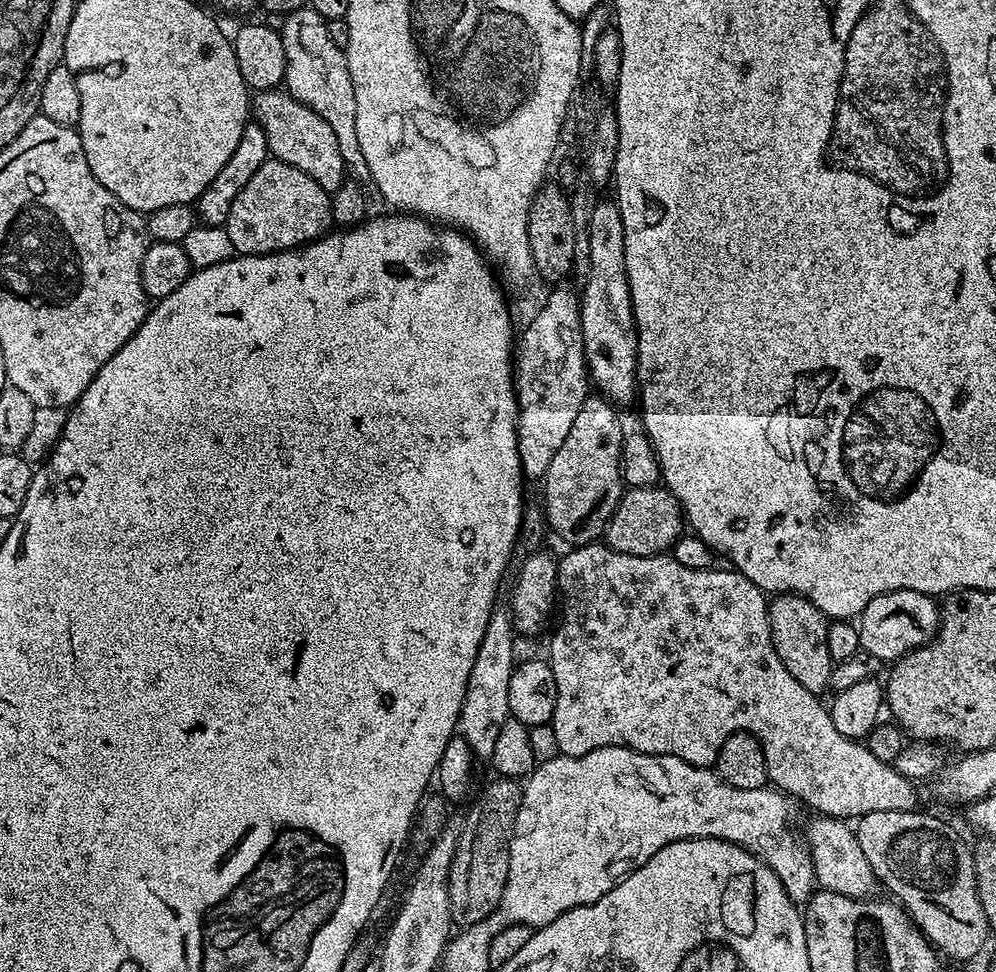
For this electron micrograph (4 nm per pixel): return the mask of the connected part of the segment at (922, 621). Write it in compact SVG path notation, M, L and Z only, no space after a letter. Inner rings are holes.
M905 588L883 592L860 611L858 627L863 651L874 654L881 662L895 662L936 635L940 629L940 604L924 592Z

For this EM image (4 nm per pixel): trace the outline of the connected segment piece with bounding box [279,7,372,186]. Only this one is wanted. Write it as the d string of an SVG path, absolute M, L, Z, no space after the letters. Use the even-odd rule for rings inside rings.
M310 7L287 13L285 26L279 33L282 46L286 50L284 84L287 92L306 106L310 106L310 110L314 110L314 114L318 114L318 118L324 119L330 125L330 130L334 130L334 138L338 138L338 150L342 150L344 165L355 183L361 186L371 185L370 166L366 166L362 146L358 146L358 106L354 102L354 86L350 82L345 49L334 46L334 38L330 38L328 21L323 20Z

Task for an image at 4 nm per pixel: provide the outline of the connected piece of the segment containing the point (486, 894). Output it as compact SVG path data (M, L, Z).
M497 777L463 817L455 858L448 871L448 893L455 923L462 928L487 919L499 907L509 874L509 842L520 806L521 785L509 777Z

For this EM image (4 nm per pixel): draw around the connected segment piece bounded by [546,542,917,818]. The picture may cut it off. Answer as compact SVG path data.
M604 542L581 544L568 550L564 557L559 557L556 582L562 608L564 604L564 613L560 616L560 625L552 636L552 645L546 656L552 665L554 682L558 686L558 702L554 706L551 725L558 737L561 753L565 756L581 756L596 748L633 748L636 752L645 752L651 756L673 756L699 768L712 768L726 738L733 732L746 732L755 736L762 746L769 781L801 805L809 804L810 807L817 808L817 813L837 818L859 818L875 812L913 811L917 807L913 781L900 774L891 763L879 761L868 749L867 743L851 740L846 738L846 734L838 734L838 730L834 730L829 705L825 701L823 704L817 693L806 690L802 682L796 681L790 670L782 666L782 658L778 658L774 650L768 621L769 597L741 572L724 568L687 568L679 564L671 554L622 554Z

